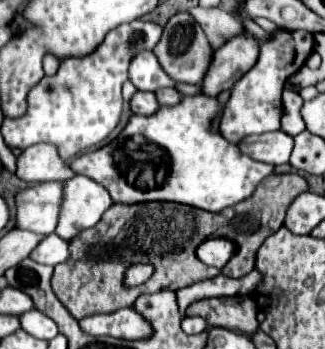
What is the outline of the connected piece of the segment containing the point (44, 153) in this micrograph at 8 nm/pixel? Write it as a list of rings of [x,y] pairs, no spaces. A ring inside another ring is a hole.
[[[35,144],[23,150],[17,158],[17,176],[23,182],[49,182],[49,180],[69,180],[75,172],[59,158],[55,146]]]

